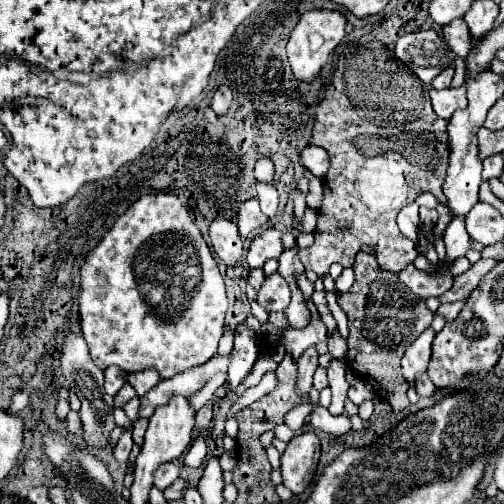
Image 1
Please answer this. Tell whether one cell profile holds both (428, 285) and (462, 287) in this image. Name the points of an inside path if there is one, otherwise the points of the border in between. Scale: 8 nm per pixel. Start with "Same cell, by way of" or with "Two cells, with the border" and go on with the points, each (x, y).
Two cells, with the border (439, 297), (442, 296), (442, 294), (445, 294), (448, 290), (450, 290), (453, 284), (453, 279)

